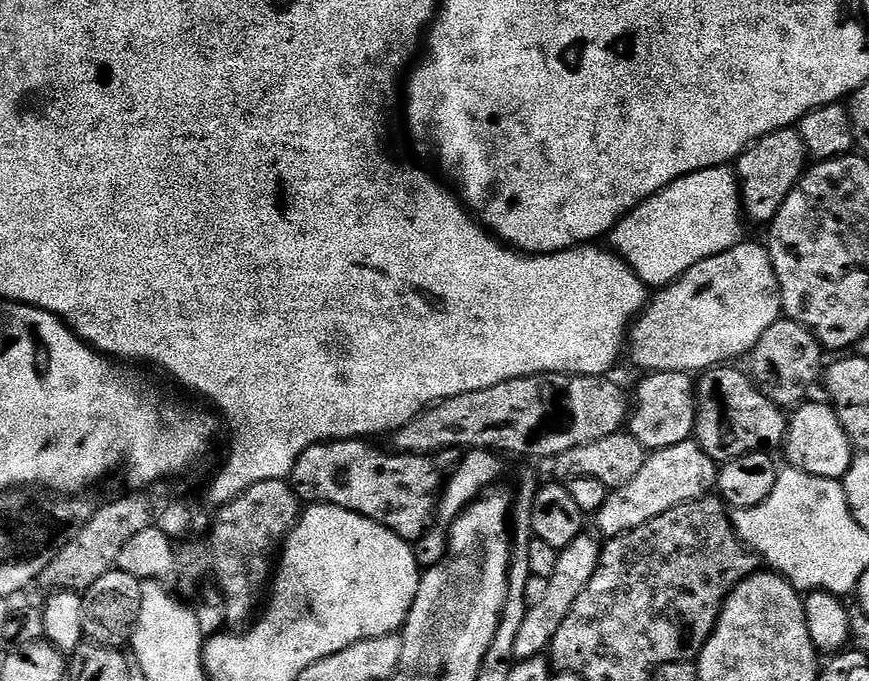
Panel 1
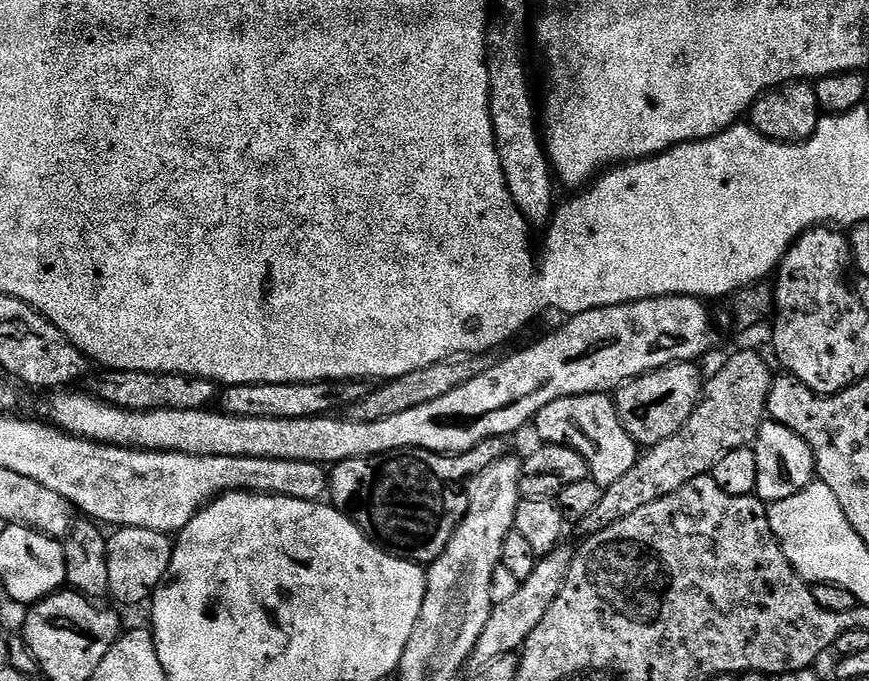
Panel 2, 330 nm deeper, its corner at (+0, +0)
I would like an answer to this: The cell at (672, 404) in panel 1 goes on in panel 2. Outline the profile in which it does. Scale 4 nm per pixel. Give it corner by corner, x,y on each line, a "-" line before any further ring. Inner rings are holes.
602,392
558,398
558,402
542,406
534,421
535,428
544,444
561,444
570,450
578,450
578,454
586,458
591,479
597,480
603,489
618,482
622,474
630,474
642,455
636,439
620,421
615,399

